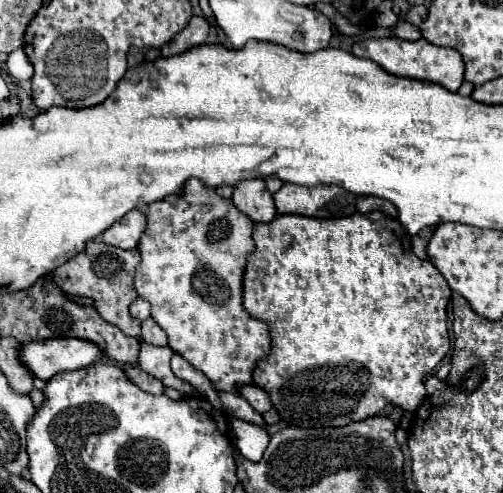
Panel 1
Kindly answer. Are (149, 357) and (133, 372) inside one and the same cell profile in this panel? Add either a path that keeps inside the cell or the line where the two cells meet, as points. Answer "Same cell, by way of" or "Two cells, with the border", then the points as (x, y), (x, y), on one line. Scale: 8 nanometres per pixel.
Two cells, with the border (137, 363), (143, 371), (159, 379), (164, 386)

